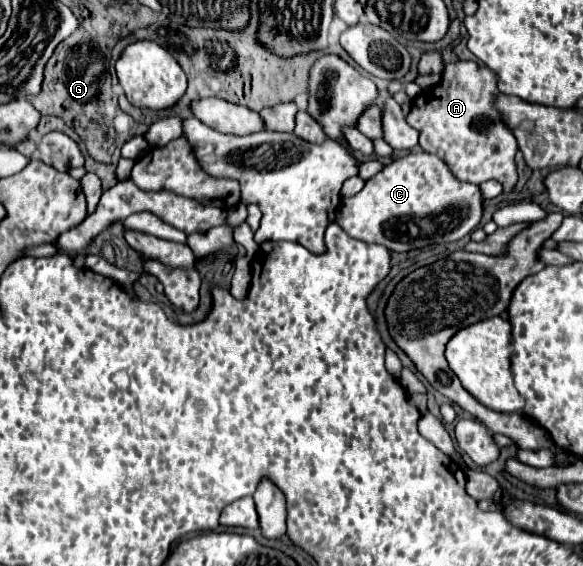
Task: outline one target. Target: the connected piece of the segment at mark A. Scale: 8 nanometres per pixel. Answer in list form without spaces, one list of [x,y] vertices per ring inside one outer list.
[[[457,61],[445,67],[443,79],[439,85],[421,91],[413,103],[411,111],[407,115],[407,123],[419,131],[419,145],[437,157],[441,157],[457,179],[479,185],[481,181],[495,179],[501,185],[505,185],[505,195],[509,195],[515,189],[517,183],[517,171],[515,171],[515,153],[517,153],[517,141],[513,139],[513,133],[505,123],[501,121],[499,111],[493,107],[493,99],[497,97],[497,77],[493,71],[489,71],[485,65],[477,65],[473,61]]]

